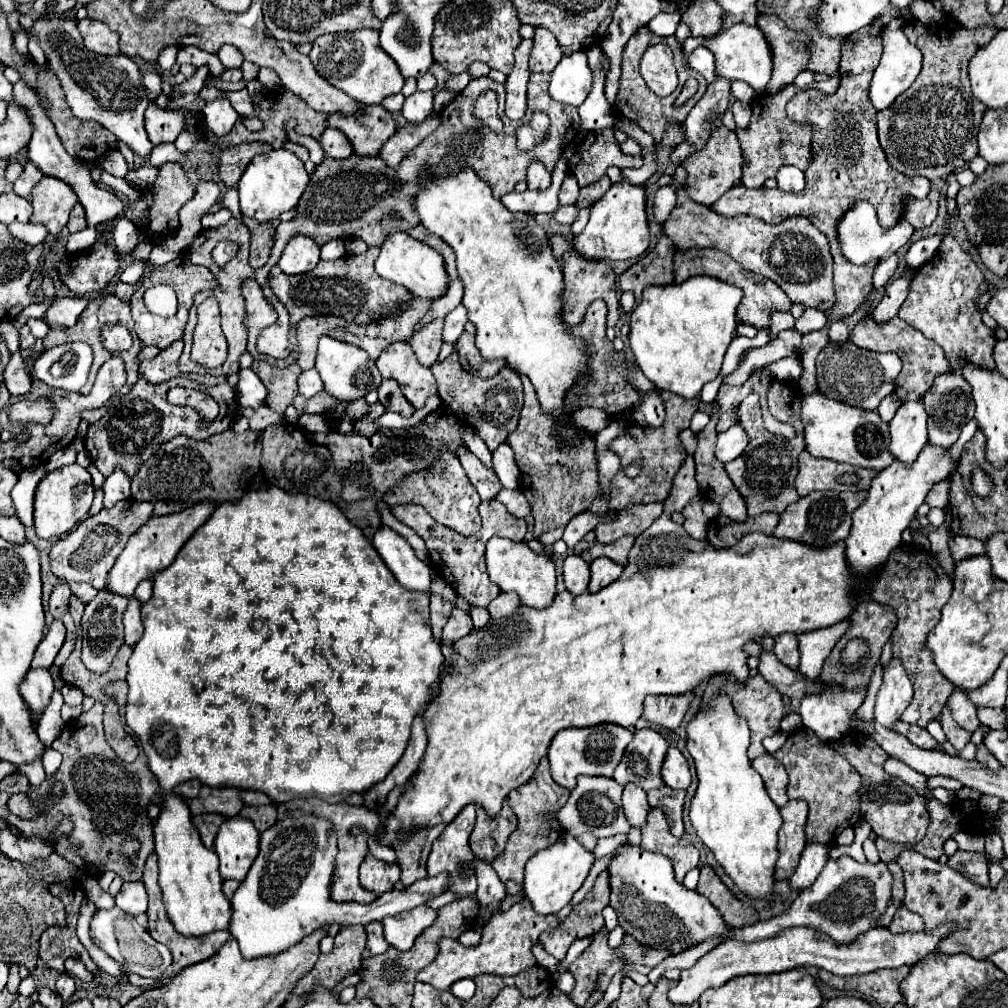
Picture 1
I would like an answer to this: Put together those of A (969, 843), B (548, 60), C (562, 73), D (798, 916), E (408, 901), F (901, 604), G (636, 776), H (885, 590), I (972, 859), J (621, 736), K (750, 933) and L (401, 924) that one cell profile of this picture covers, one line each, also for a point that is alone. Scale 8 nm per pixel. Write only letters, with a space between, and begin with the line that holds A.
A
B
C
D K
E
F H
G
I
J
L

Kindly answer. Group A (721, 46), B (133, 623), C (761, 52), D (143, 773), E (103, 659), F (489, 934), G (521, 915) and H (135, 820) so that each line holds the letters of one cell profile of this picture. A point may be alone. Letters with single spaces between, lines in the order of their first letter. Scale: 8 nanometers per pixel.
A C
B
D H
E
F G

